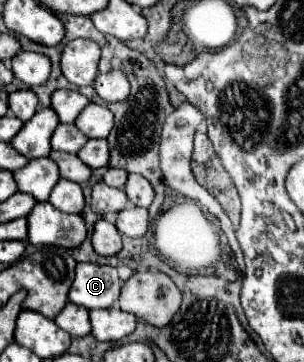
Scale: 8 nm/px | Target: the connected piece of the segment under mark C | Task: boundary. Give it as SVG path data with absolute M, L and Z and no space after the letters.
M77 263L75 281L69 289L69 301L85 309L107 309L119 299L121 279L109 265Z

